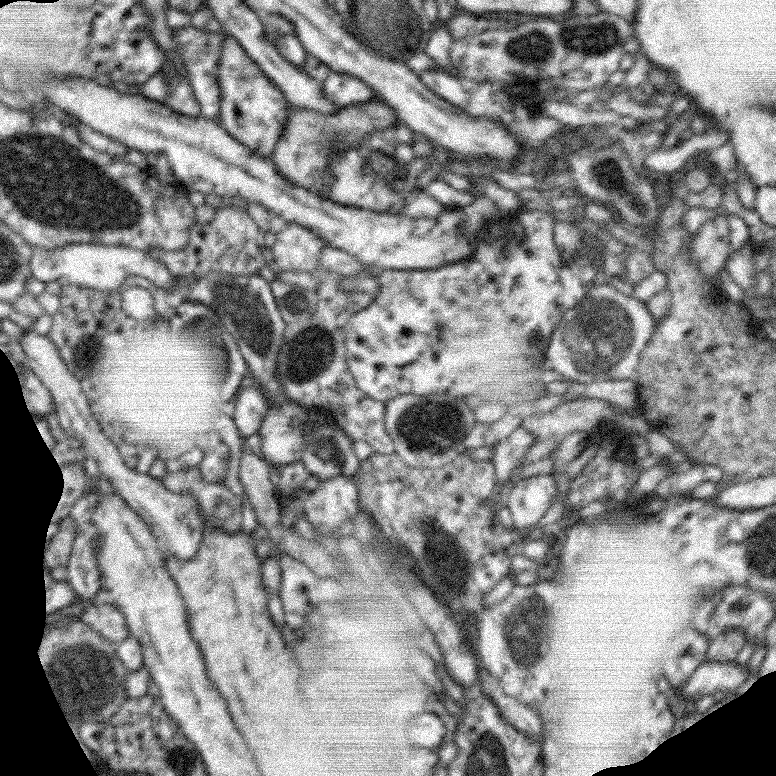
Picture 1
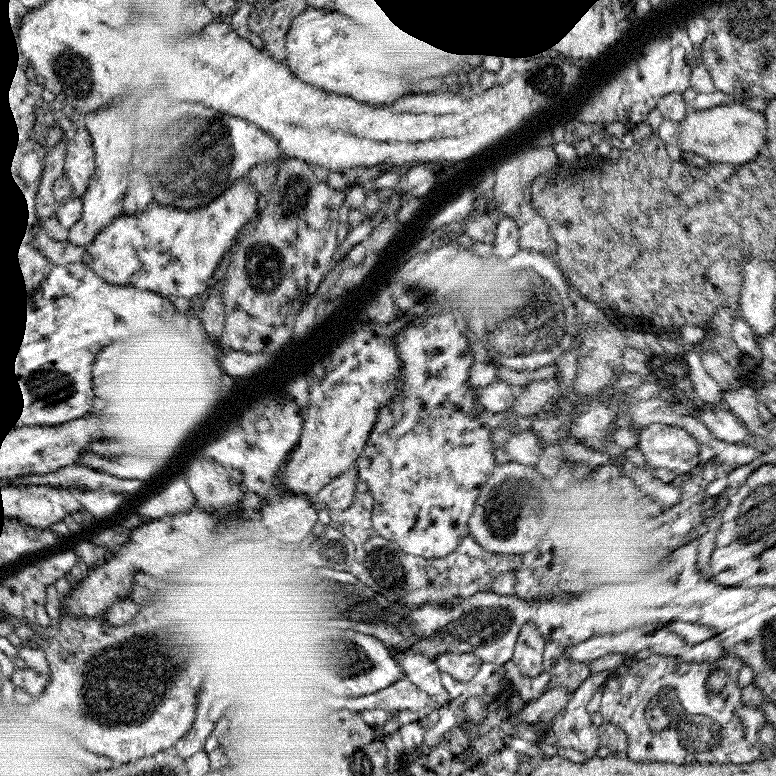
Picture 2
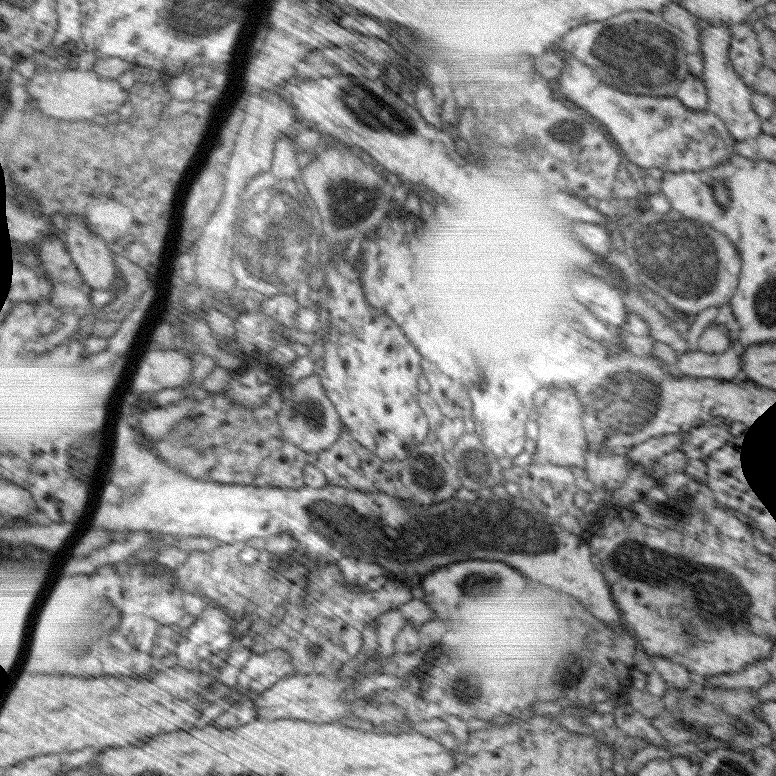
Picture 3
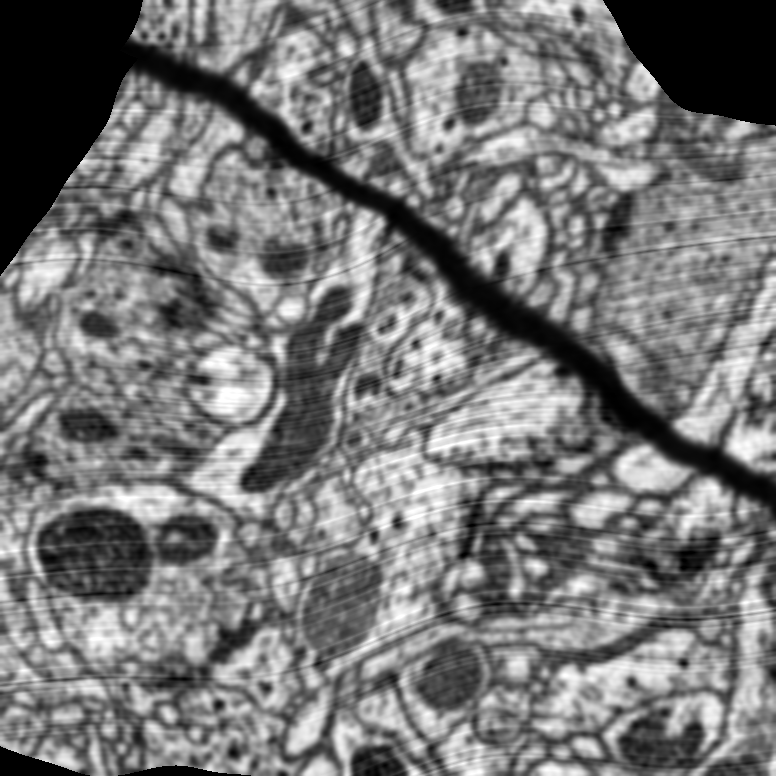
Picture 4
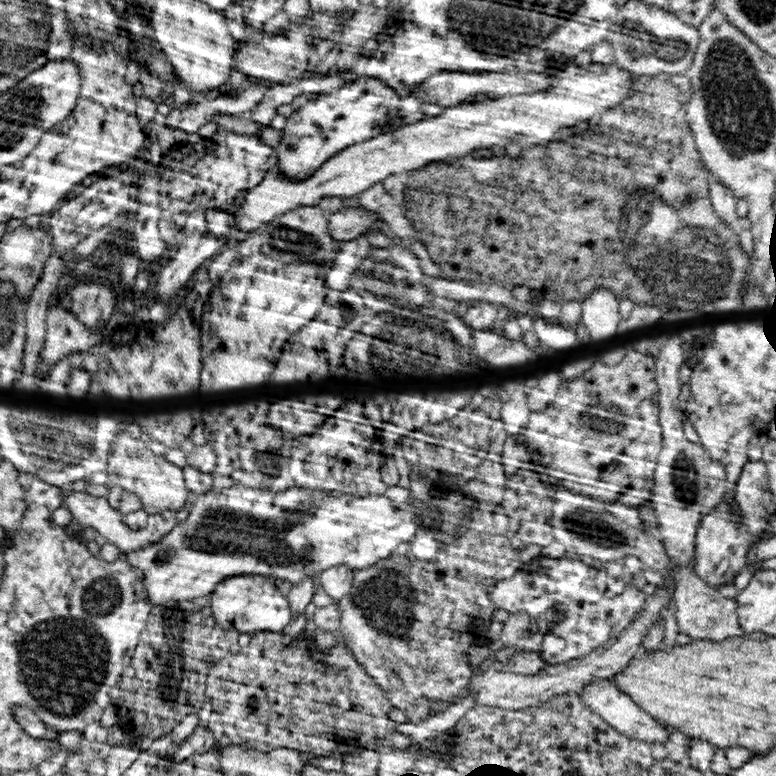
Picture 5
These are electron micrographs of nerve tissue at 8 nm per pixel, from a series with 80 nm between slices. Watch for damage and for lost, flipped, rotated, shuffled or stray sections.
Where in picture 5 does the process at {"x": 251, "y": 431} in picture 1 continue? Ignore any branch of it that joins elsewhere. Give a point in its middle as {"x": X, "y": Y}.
{"x": 408, "y": 621}

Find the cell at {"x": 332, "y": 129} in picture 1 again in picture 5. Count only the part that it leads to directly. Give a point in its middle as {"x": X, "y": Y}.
{"x": 159, "y": 486}

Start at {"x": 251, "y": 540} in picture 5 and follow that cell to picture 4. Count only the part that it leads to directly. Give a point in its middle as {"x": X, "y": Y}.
{"x": 320, "y": 355}

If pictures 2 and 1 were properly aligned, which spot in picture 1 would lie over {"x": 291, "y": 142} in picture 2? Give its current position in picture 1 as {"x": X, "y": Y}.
{"x": 637, "y": 15}

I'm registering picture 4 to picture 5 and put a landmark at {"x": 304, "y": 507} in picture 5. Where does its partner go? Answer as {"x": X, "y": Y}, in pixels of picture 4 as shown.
{"x": 344, "y": 353}

